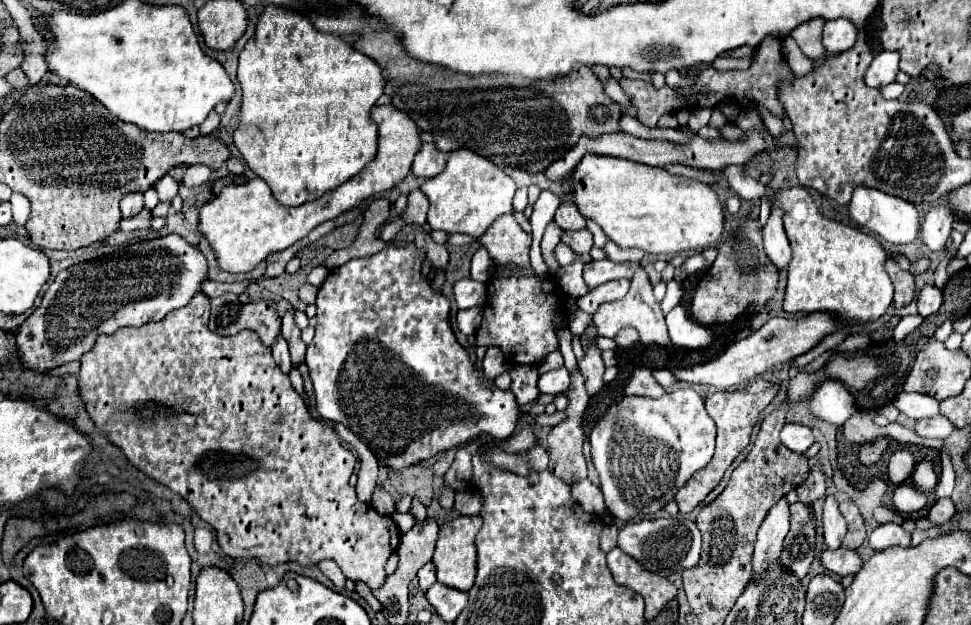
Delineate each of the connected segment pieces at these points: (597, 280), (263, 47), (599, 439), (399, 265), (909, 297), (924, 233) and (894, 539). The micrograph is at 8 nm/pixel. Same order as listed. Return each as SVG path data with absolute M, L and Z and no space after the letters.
M609 259L589 261L589 263L585 263L583 279L585 279L589 289L595 289L595 287L607 283L609 279L619 279L619 277L631 279L637 267L639 267L637 263L623 263L623 265L619 265L619 263L613 263Z
M265 7L263 15L259 17L255 35L247 41L245 49L239 55L239 71L237 71L237 79L241 83L243 89L243 97L241 97L241 109L239 109L239 125L235 127L233 133L233 143L235 147L241 151L245 163L249 165L249 169L261 177L263 181L267 181L267 185L271 187L275 199L281 205L303 205L307 201L317 199L319 195L337 189L341 183L345 183L347 179L351 179L353 175L357 175L369 161L373 161L373 157L377 155L377 125L371 121L371 109L375 105L375 101L383 95L383 87L385 87L385 79L381 75L381 67L369 59L367 55L355 51L349 43L345 43L339 35L331 35L331 33L321 33L317 31L307 17L291 13L287 9L279 9L279 7Z
M693 389L669 391L659 399L623 397L619 403L611 405L609 411L595 423L589 435L589 443L607 509L621 521L639 521L661 511L667 501L673 501L677 489L711 461L715 449L715 423L705 411L703 397Z
M411 241L405 247L389 245L371 257L351 259L349 263L333 269L327 275L327 279L323 281L323 285L319 287L317 303L315 303L317 305L315 337L307 345L307 367L309 367L311 379L313 379L313 389L317 395L317 411L321 413L321 417L329 419L329 421L343 423L345 427L349 427L357 437L361 437L361 441L365 445L369 445L369 449L377 455L377 459L385 461L385 465L393 471L407 469L417 461L425 461L441 451L463 445L465 441L469 441L477 435L491 435L495 439L507 439L515 431L515 425L519 421L519 405L515 401L515 395L511 395L509 391L497 389L491 379L485 379L481 369L477 369L475 363L471 361L467 349L463 345L459 345L459 341L455 339L451 325L449 325L449 311L451 311L449 299L441 291L435 291L431 281L427 277L423 277L421 265L423 265L423 253Z
M893 259L885 261L885 271L889 273L893 285L895 285L895 301L893 305L897 309L907 307L915 299L915 279L911 273L903 271Z
M937 205L931 207L923 221L921 221L921 231L919 231L919 239L935 253L935 251L943 251L945 249L945 241L949 239L951 233L951 223L955 219L953 209L949 209L949 205Z
M885 523L879 525L871 535L869 535L869 545L873 549L887 549L887 547L909 547L911 545L911 533L905 531L897 523Z

